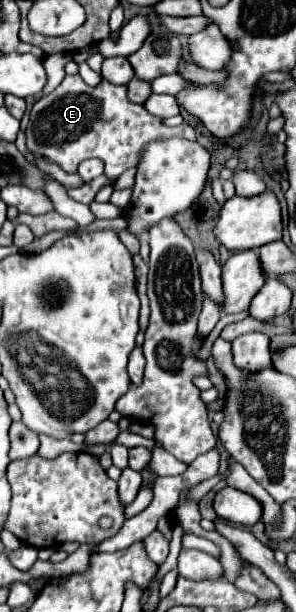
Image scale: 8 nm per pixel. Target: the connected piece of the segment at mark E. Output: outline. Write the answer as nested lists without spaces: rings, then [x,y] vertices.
[[[66,75],[52,93],[34,103],[26,137],[30,151],[58,163],[66,173],[76,173],[84,159],[98,157],[106,165],[106,175],[114,179],[118,179],[122,171],[138,165],[142,149],[150,141],[170,137],[196,141],[196,133],[188,123],[166,127],[160,117],[150,115],[142,105],[128,101],[124,85],[102,79],[98,87],[88,87],[80,75]]]

